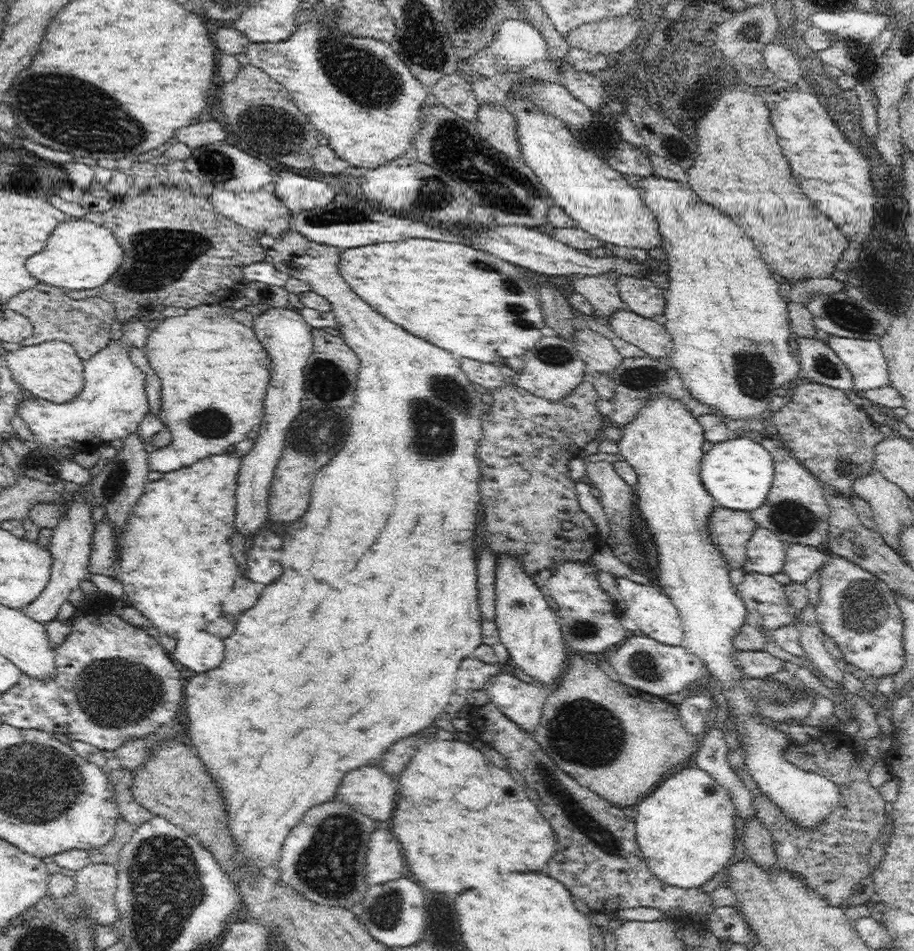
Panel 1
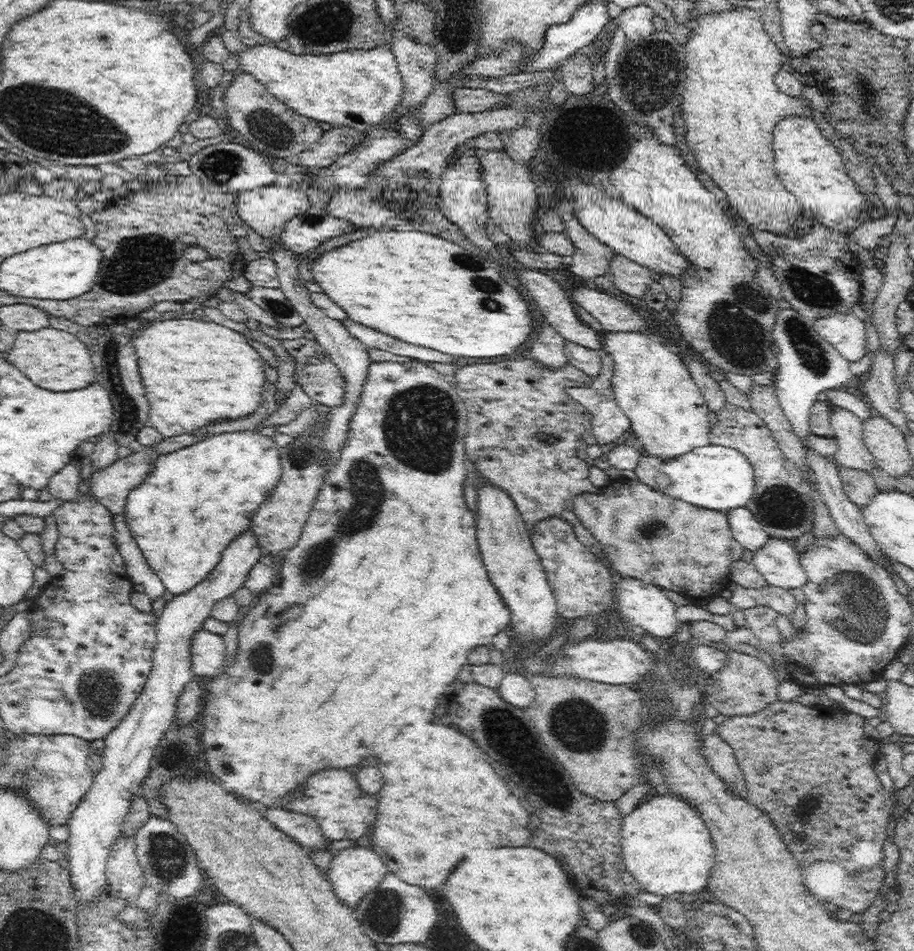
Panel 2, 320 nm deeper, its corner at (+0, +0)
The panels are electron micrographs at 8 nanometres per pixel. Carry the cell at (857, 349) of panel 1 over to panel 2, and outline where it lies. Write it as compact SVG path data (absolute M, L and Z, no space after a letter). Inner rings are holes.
M857 312L815 321L816 332L850 362L868 352L864 319Z

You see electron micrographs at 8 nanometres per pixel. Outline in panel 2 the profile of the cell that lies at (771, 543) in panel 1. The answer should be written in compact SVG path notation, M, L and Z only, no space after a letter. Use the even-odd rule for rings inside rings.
M747 507L735 508L728 514L730 526L735 539L742 547L750 552L756 552L768 542L771 536L767 533L767 528L758 522Z

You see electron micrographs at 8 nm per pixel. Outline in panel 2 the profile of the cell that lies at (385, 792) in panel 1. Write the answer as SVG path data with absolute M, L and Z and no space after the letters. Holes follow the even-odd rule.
M342 768L324 770L312 776L312 780L306 786L306 792L296 794L285 804L285 808L290 808L290 811L316 816L328 838L350 839L354 842L362 838L368 826L376 820L376 814L378 814L376 806L378 806L378 794L364 792L358 778L350 770L342 770Z

